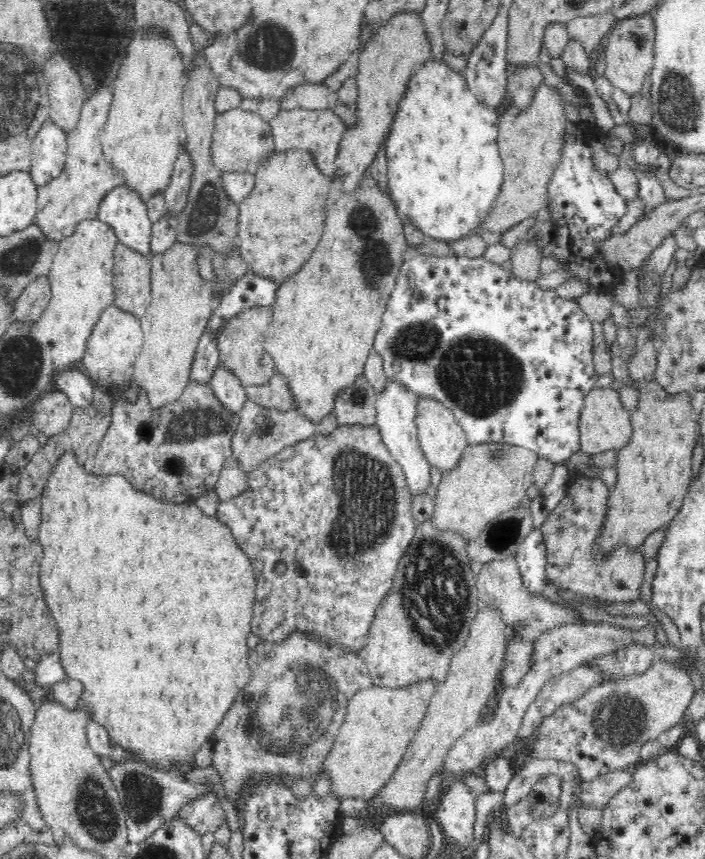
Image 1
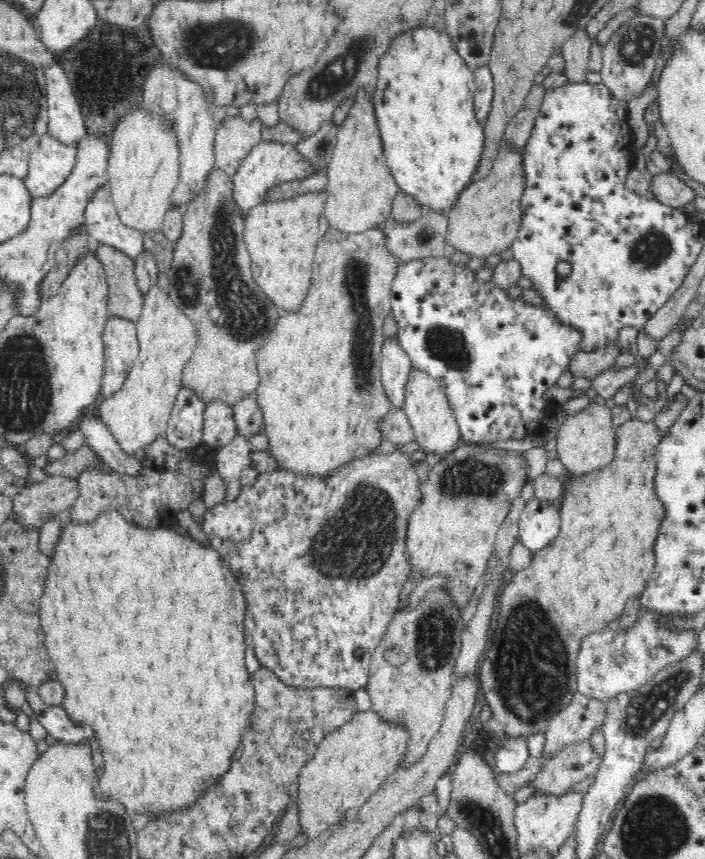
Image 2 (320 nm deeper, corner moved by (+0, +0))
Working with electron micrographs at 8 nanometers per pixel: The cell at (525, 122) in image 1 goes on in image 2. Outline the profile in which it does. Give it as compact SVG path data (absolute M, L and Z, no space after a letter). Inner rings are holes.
M504 140L496 162L491 170L476 181L472 181L460 196L458 206L447 214L448 234L446 241L456 250L475 258L486 259L511 247L522 226L520 202L526 190L524 152Z

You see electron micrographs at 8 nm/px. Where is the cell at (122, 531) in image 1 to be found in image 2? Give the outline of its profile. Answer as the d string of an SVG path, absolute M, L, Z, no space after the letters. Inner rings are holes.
M112 508L104 509L91 521L76 521L69 517L62 515L59 537L49 557L39 600L39 619L44 629L48 658L54 665L55 679L65 686L66 694L61 706L68 711L72 721L82 725L90 723L99 744L100 771L96 792L103 798L120 801L132 816L136 812L162 814L188 806L195 802L201 790L215 782L229 767L255 705L255 687L250 684L250 673L244 663L247 602L240 590L239 579L214 547L202 545L202 541L193 540L185 531L182 534L175 527L141 527Z

